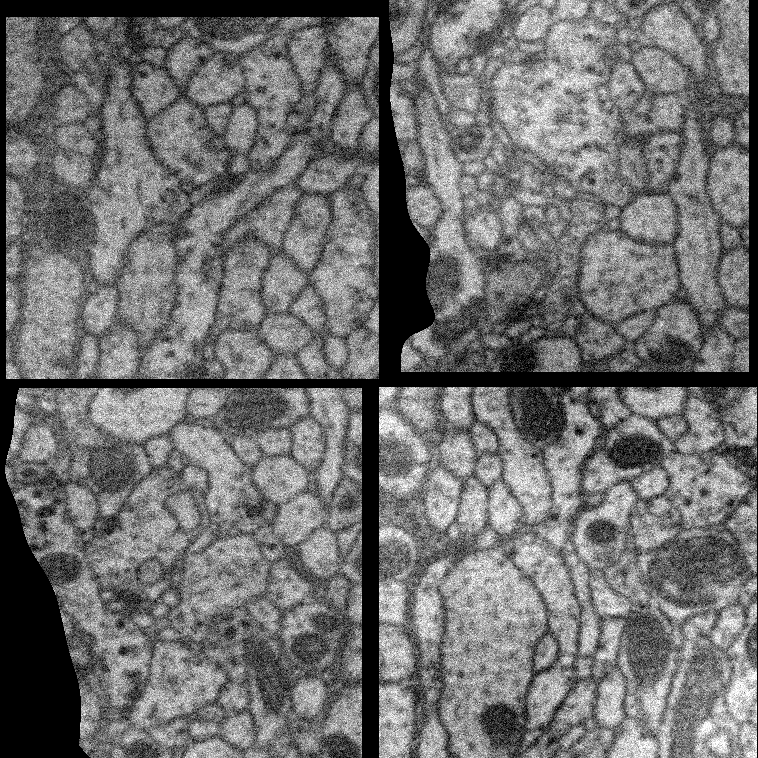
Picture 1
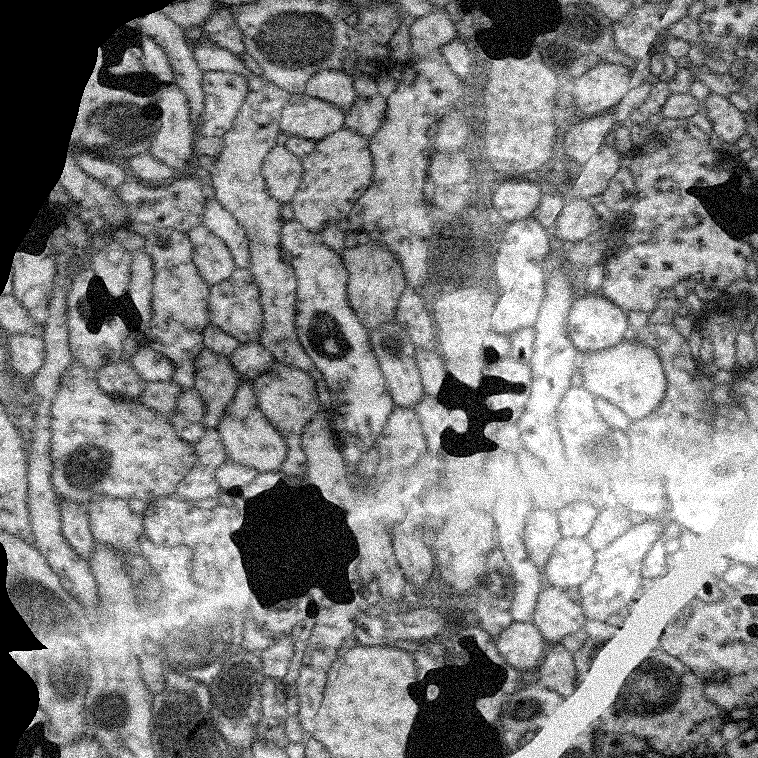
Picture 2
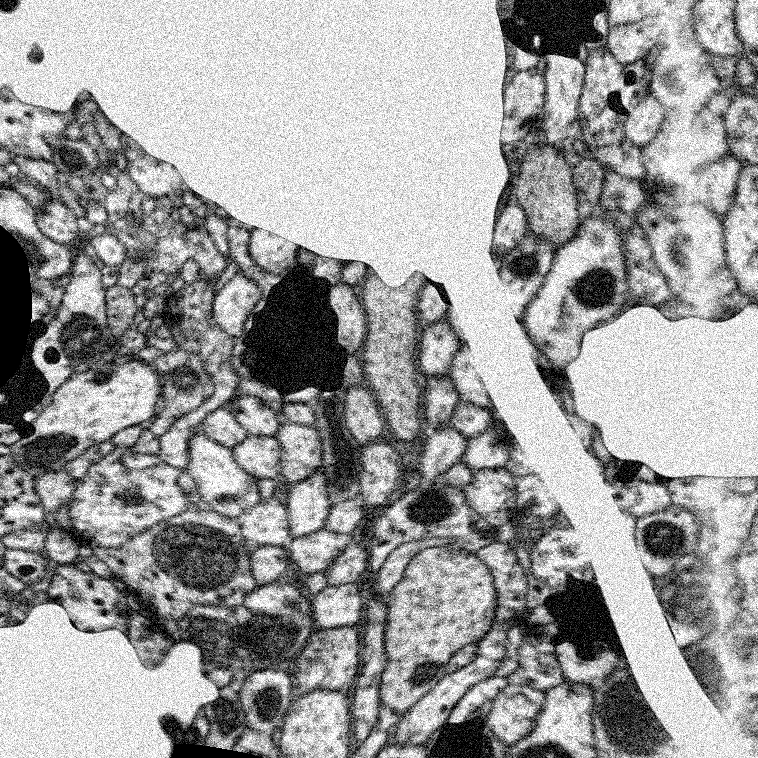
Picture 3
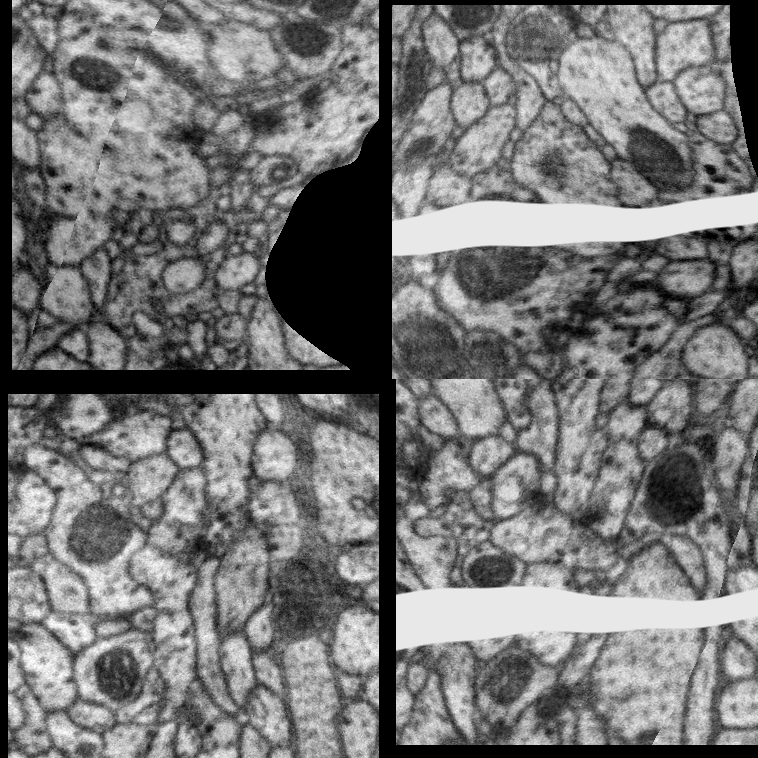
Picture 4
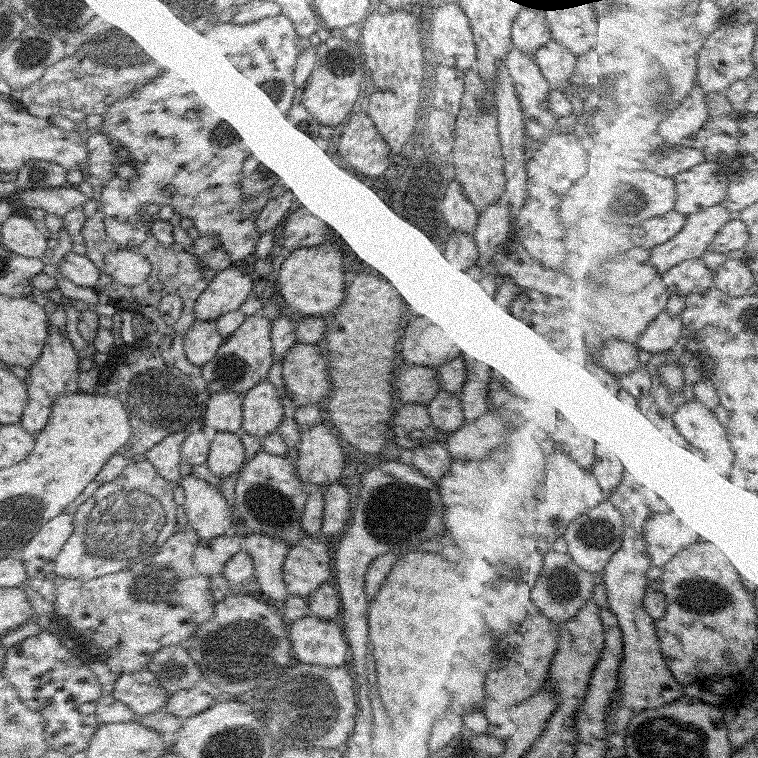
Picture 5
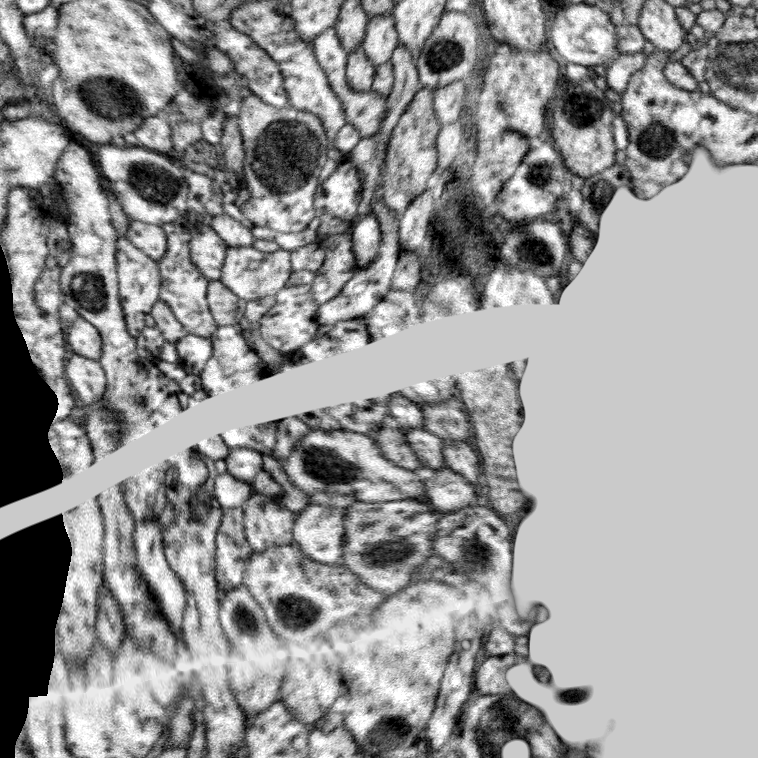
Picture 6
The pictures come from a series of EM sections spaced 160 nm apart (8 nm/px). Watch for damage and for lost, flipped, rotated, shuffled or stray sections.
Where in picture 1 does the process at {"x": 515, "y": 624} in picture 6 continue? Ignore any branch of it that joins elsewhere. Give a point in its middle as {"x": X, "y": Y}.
{"x": 319, "y": 554}

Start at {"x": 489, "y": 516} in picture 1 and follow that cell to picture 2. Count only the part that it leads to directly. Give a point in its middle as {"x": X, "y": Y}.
{"x": 378, "y": 558}

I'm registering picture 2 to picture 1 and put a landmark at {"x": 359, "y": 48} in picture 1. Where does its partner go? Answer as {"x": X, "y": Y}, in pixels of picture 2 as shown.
{"x": 169, "y": 92}

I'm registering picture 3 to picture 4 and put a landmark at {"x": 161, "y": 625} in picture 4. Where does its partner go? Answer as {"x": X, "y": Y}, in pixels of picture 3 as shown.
{"x": 628, "y": 200}

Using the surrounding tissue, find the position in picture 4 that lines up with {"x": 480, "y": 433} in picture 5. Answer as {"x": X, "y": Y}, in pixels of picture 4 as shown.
{"x": 607, "y": 401}

